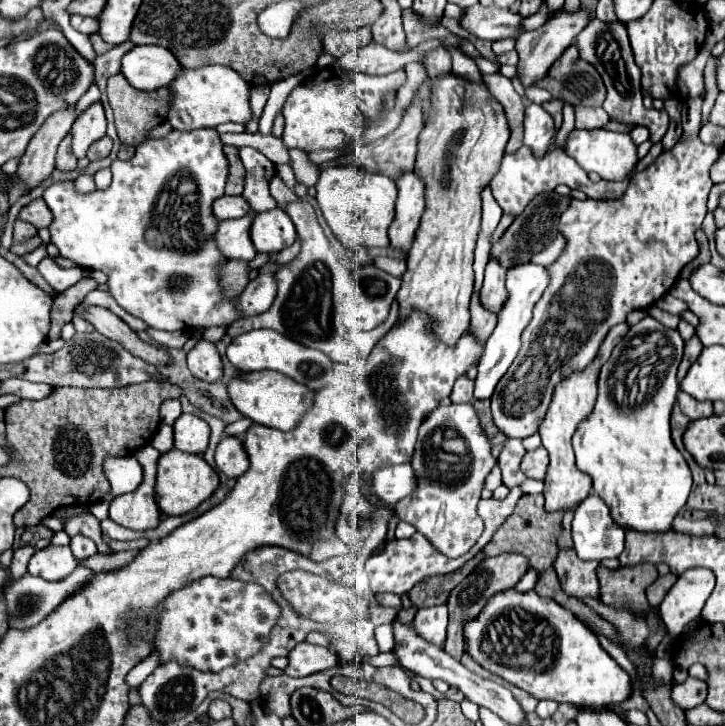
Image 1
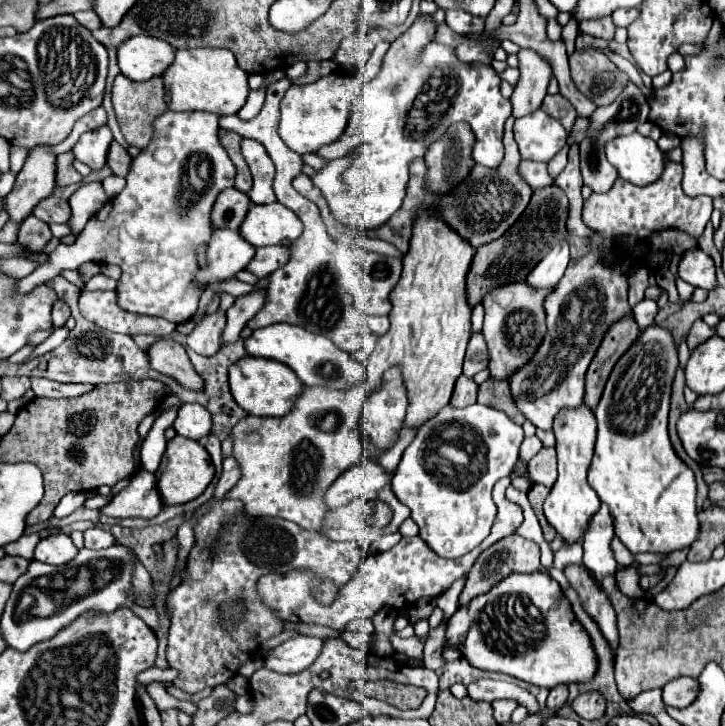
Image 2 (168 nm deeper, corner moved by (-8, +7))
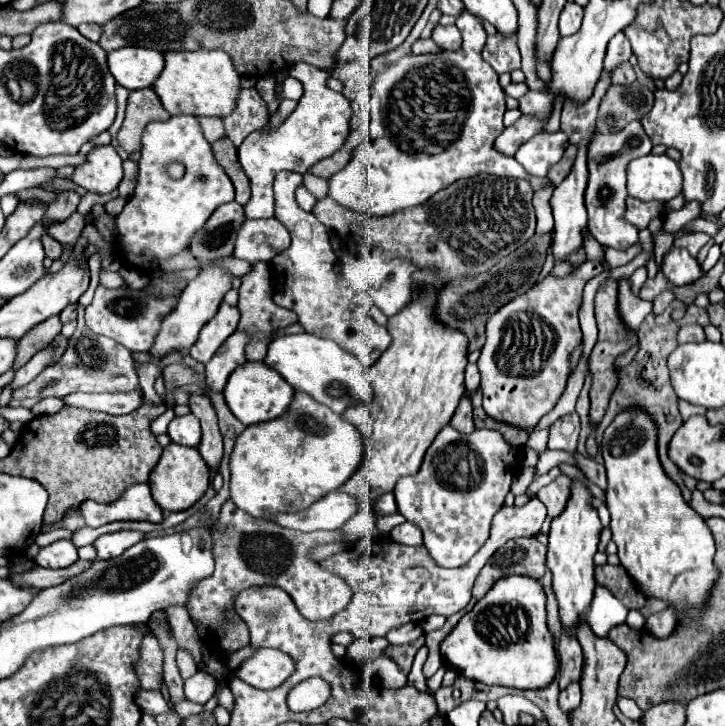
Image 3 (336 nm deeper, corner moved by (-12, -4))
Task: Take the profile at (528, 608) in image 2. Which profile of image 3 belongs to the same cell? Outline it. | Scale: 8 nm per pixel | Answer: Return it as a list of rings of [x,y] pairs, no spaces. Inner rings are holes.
[[[506,575],[468,611],[440,643],[446,663],[464,677],[516,689],[546,687],[556,671],[558,659],[552,647],[552,635],[546,629],[546,597],[536,579]]]

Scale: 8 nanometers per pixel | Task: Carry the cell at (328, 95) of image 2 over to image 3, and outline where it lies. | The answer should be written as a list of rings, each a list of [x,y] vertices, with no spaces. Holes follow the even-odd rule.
[[[296,63],[290,69],[290,75],[304,85],[304,95],[294,113],[274,131],[254,131],[238,149],[242,169],[252,185],[252,197],[244,205],[246,219],[274,217],[273,183],[276,175],[280,171],[306,173],[314,163],[336,153],[350,133],[350,101],[342,93],[328,89],[326,71],[316,69],[310,63]]]

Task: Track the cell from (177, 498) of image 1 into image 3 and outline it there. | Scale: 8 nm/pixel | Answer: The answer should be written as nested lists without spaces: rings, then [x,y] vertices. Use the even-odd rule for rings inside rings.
[[[170,443],[168,447],[164,447],[162,457],[156,463],[156,467],[152,469],[148,483],[150,483],[150,489],[152,489],[154,501],[164,511],[172,513],[172,511],[190,509],[206,493],[206,489],[210,487],[210,473],[208,473],[204,459],[200,457],[200,453],[196,449]]]

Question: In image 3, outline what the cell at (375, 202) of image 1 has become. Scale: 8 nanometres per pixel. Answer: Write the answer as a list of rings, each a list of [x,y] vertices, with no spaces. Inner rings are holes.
[[[464,11],[464,15],[456,19],[456,25],[462,33],[462,47],[458,51],[406,55],[394,63],[388,63],[384,71],[374,77],[370,101],[372,115],[368,123],[370,131],[354,151],[348,165],[328,179],[328,195],[340,205],[374,217],[392,215],[396,211],[422,205],[434,193],[452,185],[452,181],[474,177],[478,173],[526,179],[530,181],[534,191],[540,191],[550,183],[550,179],[546,177],[528,175],[514,157],[506,157],[494,149],[496,135],[504,131],[502,117],[506,111],[506,95],[498,83],[498,73],[482,59],[482,49],[486,43],[482,19]]]

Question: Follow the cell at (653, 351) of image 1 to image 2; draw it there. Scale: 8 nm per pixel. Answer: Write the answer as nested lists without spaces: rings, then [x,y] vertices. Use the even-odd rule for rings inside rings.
[[[660,324],[648,326],[640,332],[636,344],[632,344],[632,348],[628,348],[628,352],[612,368],[600,404],[594,410],[598,420],[598,438],[592,464],[588,468],[588,482],[596,490],[598,498],[608,504],[614,518],[616,536],[630,552],[674,552],[690,546],[698,534],[696,478],[688,464],[676,456],[668,436],[668,410],[676,368],[678,352],[676,344],[672,344],[672,336],[668,336]]]

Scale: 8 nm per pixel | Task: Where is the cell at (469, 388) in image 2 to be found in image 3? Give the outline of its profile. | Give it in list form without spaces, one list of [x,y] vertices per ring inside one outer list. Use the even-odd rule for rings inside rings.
[[[466,397],[460,401],[460,405],[458,405],[458,409],[456,409],[456,413],[454,413],[454,417],[452,417],[450,425],[452,425],[456,431],[466,433],[466,435],[474,431],[474,421],[472,421],[472,405],[470,405],[470,401],[468,401]]]

